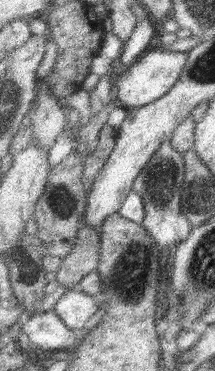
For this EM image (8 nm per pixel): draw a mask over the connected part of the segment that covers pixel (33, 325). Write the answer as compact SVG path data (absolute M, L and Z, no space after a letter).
M55 310L35 314L23 320L22 331L38 346L38 352L64 351L71 329Z

